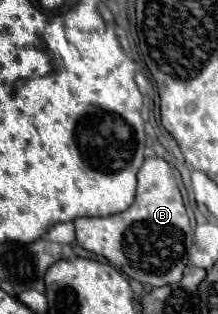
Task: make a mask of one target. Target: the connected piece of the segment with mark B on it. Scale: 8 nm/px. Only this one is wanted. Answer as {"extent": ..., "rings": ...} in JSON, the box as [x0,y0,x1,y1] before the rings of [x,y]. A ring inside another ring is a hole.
{"extent":[73,157,193,285],"rings":[[[147,157],[143,161],[139,169],[137,197],[127,211],[109,217],[79,217],[73,223],[77,243],[83,249],[103,255],[115,269],[143,285],[173,285],[181,281],[183,269],[189,263],[187,247],[191,247],[193,239],[189,217],[171,167],[161,157]]]}

